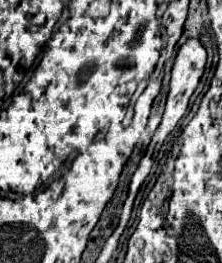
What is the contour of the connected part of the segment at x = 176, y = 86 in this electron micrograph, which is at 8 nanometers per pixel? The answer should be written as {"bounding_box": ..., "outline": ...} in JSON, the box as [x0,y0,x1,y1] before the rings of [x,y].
{"bounding_box":[126,39,206,203],"outline":[[[188,39],[188,41],[180,47],[180,51],[178,51],[178,55],[176,55],[176,61],[174,61],[174,67],[172,67],[172,77],[170,77],[170,93],[168,93],[168,99],[166,99],[166,109],[164,109],[160,127],[156,129],[156,133],[154,133],[154,137],[152,137],[152,141],[150,141],[150,145],[148,145],[148,151],[146,151],[146,155],[142,157],[140,165],[138,165],[138,171],[136,171],[134,177],[132,177],[126,203],[134,203],[134,197],[136,197],[138,189],[140,189],[140,185],[144,183],[144,179],[146,179],[148,173],[150,173],[150,167],[152,167],[152,161],[154,161],[154,151],[160,149],[160,145],[164,143],[164,139],[172,133],[172,129],[176,127],[176,123],[184,117],[184,113],[186,113],[186,109],[188,109],[188,103],[190,103],[190,97],[192,97],[192,93],[196,91],[204,69],[206,69],[206,49],[202,47],[200,39]]]}

